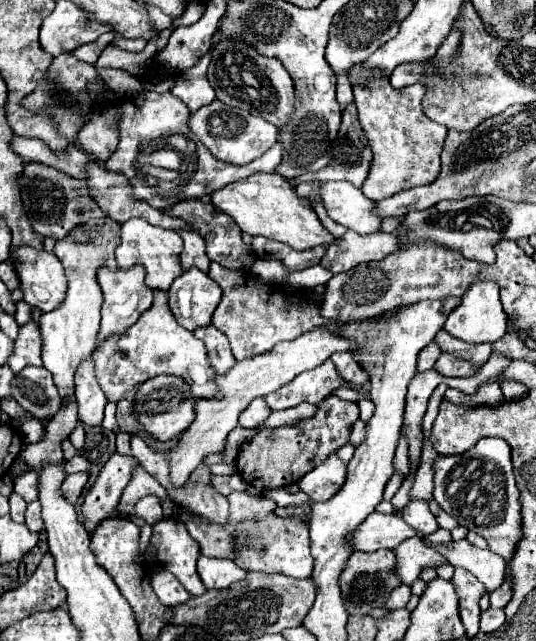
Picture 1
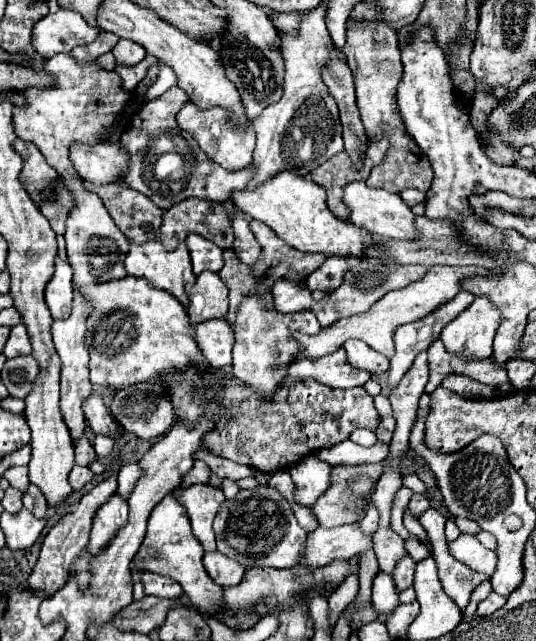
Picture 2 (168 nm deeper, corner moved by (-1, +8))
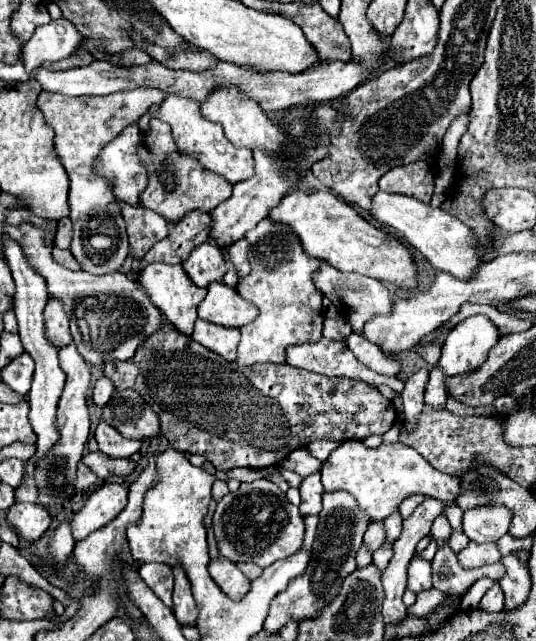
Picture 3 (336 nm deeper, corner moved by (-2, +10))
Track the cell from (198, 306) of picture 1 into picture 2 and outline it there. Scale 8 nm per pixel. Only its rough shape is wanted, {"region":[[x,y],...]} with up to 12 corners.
{"region":[[215,272],[187,284],[193,324],[227,318],[227,286]]}

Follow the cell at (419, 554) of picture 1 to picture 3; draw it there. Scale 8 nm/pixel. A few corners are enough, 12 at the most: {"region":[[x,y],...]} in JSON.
{"region":[[392,512],[384,518],[386,542],[394,544],[400,536],[402,516]]}

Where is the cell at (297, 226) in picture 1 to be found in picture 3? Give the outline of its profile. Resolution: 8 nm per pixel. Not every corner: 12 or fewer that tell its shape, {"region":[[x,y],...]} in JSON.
{"region":[[294,190],[268,218],[308,256],[416,288],[406,246],[330,190]]}

